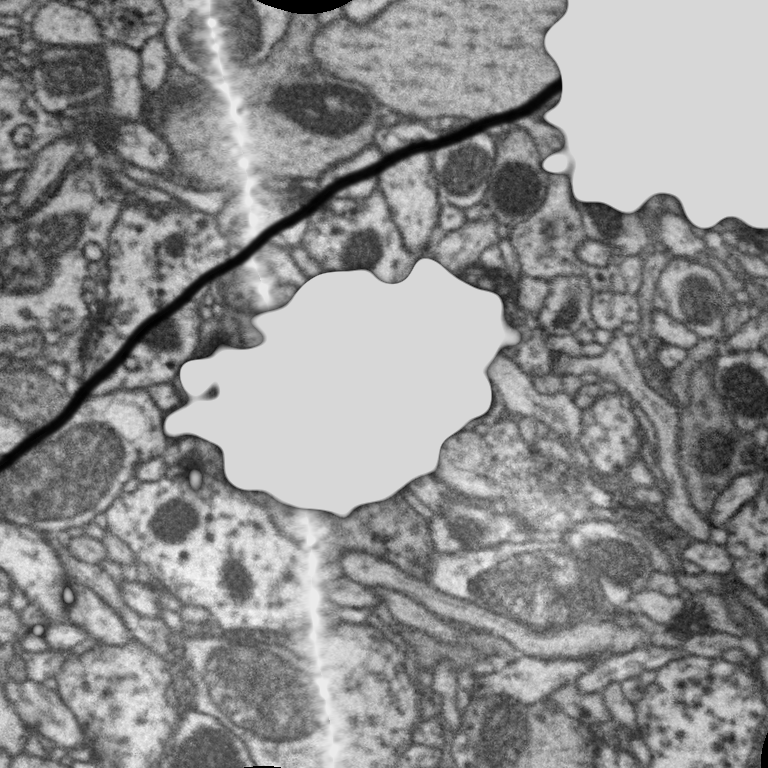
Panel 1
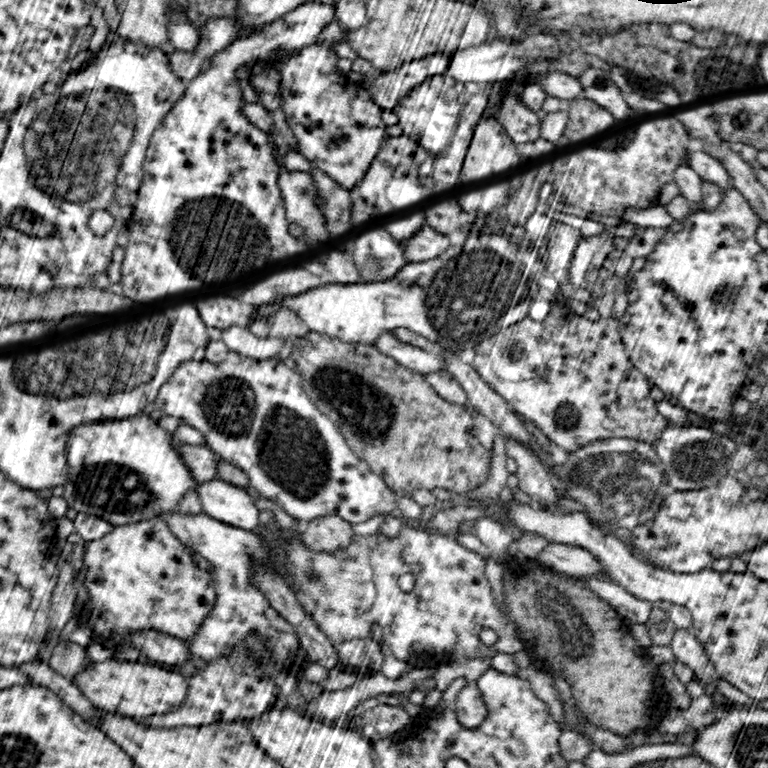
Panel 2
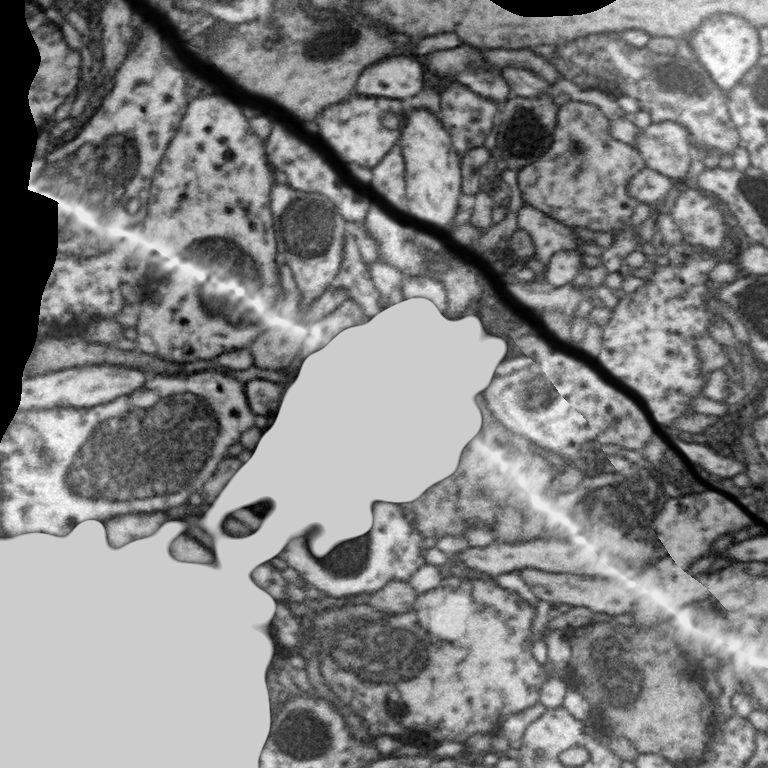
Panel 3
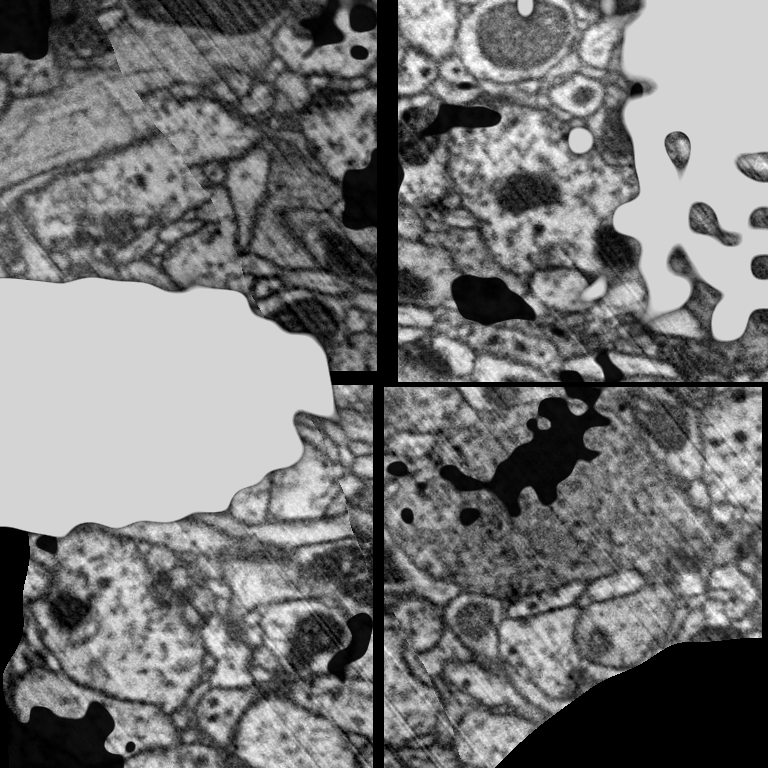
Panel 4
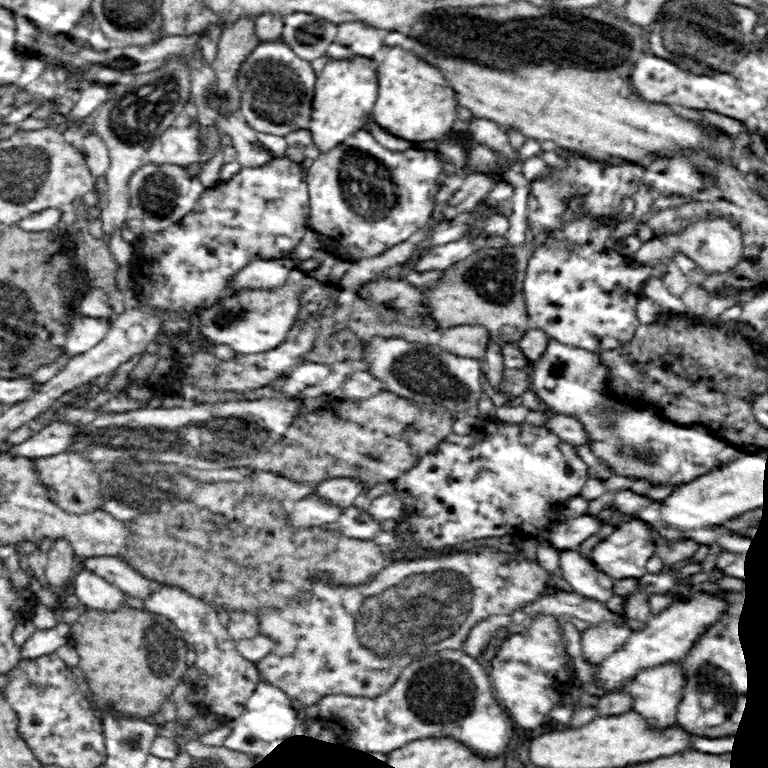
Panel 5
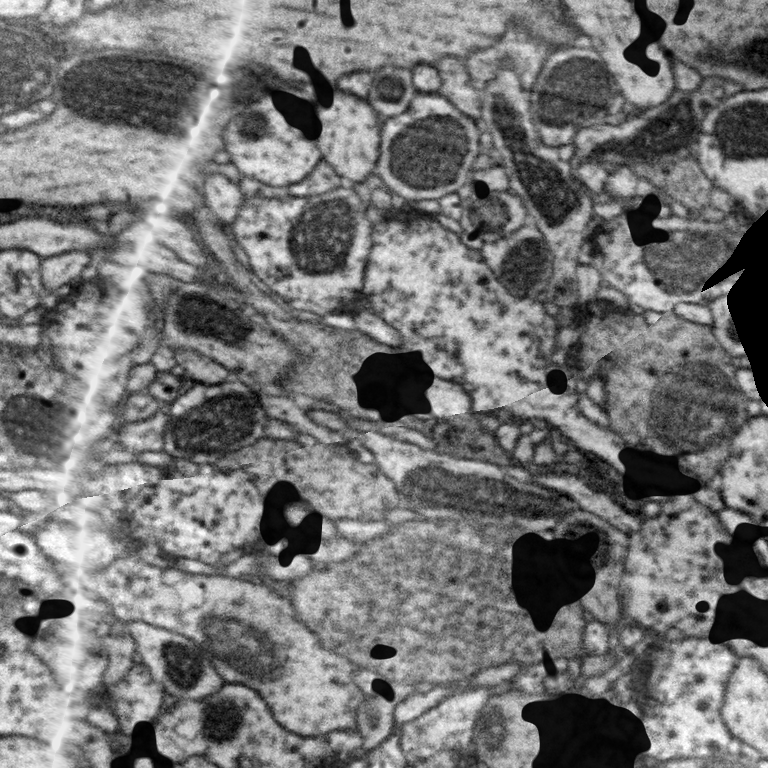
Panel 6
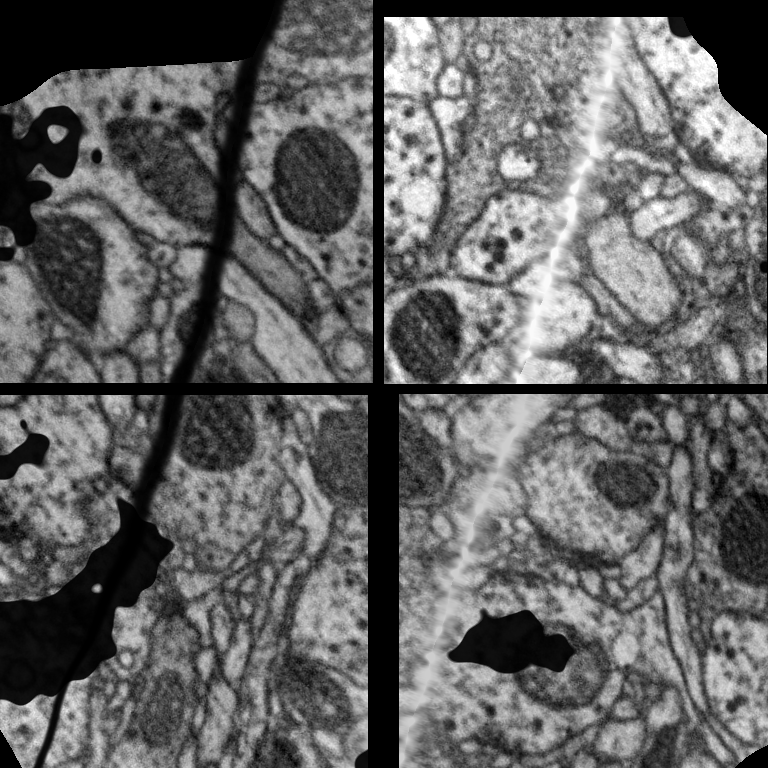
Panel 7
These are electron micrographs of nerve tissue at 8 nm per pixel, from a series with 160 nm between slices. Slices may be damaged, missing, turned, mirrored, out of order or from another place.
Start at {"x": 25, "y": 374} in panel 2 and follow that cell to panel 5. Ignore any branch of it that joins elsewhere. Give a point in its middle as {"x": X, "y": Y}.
{"x": 570, "y": 380}

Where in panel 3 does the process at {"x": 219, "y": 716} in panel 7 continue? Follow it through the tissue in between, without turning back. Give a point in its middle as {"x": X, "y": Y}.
{"x": 558, "y": 590}

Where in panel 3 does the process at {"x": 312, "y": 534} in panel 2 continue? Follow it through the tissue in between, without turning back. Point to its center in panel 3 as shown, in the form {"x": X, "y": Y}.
{"x": 396, "y": 597}

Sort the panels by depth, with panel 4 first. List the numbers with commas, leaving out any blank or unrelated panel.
4, 6, 5, 1, 3, 2, 7

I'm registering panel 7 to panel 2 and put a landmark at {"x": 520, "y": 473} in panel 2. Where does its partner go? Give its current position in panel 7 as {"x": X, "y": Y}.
{"x": 248, "y": 596}

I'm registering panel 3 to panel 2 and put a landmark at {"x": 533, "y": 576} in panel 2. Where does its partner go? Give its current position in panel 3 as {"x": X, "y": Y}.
{"x": 589, "y": 617}

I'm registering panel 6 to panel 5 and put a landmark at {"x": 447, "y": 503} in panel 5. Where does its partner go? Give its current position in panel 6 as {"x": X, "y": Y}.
{"x": 230, "y": 529}

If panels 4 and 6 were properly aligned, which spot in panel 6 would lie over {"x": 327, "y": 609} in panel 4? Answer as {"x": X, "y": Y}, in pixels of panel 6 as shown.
{"x": 218, "y": 653}

